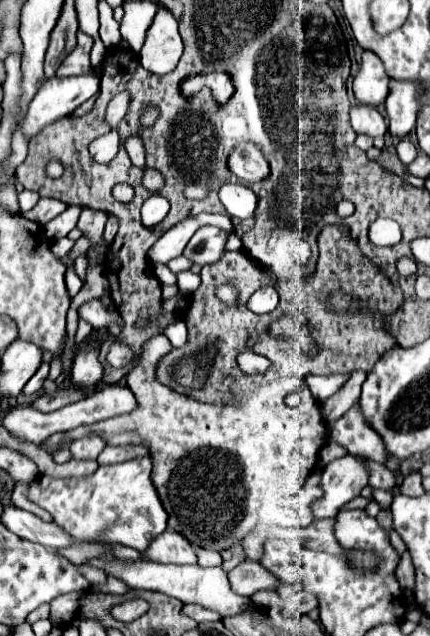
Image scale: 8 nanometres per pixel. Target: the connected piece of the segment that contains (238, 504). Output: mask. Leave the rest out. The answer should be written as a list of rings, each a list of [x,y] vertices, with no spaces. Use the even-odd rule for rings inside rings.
[[[164,335],[152,337],[144,345],[144,353],[140,357],[140,363],[128,373],[126,381],[128,387],[136,395],[138,409],[132,415],[126,417],[112,417],[102,423],[92,425],[80,425],[70,431],[54,433],[44,441],[44,447],[60,449],[66,441],[82,439],[86,435],[100,435],[106,445],[144,445],[150,449],[152,457],[152,481],[160,493],[162,505],[168,511],[170,519],[168,525],[172,529],[178,529],[182,535],[190,537],[192,545],[222,551],[232,549],[232,545],[248,535],[262,537],[264,545],[266,541],[276,539],[290,543],[292,547],[301,547],[300,539],[295,539],[295,531],[289,530],[289,516],[296,512],[296,502],[290,500],[303,489],[312,467],[318,461],[318,451],[326,443],[326,421],[318,413],[318,401],[310,395],[300,405],[288,405],[286,397],[294,391],[298,391],[298,385],[302,379],[290,377],[284,381],[272,381],[262,385],[256,391],[246,393],[242,399],[232,399],[230,403],[202,403],[188,395],[176,393],[174,389],[162,385],[156,379],[156,363],[172,351],[170,341]]]

